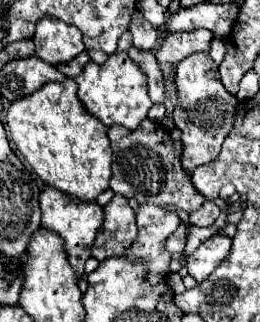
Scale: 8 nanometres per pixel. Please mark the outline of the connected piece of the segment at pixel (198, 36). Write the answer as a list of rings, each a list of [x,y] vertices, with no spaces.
[[[197,29],[197,31],[183,31],[183,33],[169,33],[162,36],[159,40],[159,47],[155,49],[157,53],[157,61],[161,65],[161,71],[173,73],[175,65],[191,55],[191,53],[209,53],[209,45],[211,45],[213,33],[205,31],[205,29]]]

